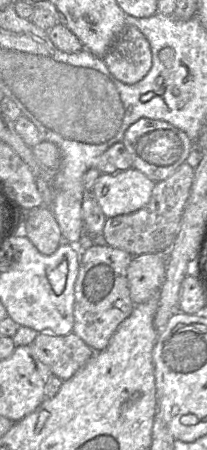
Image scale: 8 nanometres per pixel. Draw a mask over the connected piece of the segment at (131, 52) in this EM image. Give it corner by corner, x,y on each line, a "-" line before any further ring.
126,25
104,55
103,61
117,80
135,84
151,69
149,42
137,27

